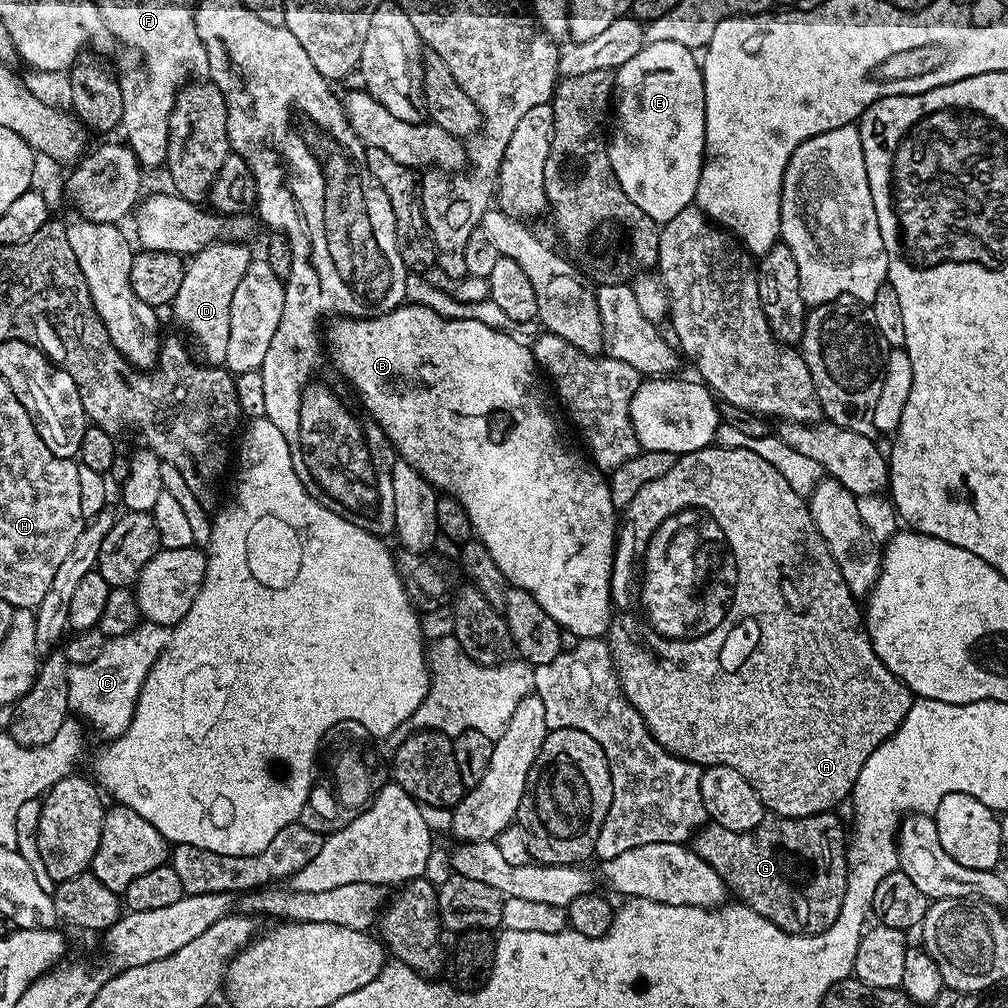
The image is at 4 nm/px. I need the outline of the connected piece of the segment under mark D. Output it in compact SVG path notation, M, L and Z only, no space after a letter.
M217 240L215 244L207 244L202 251L196 253L185 263L182 286L178 286L178 294L173 298L170 311L176 320L196 339L200 347L203 363L209 366L220 366L226 358L226 342L230 342L230 302L234 299L234 290L238 290L238 282L242 282L242 274L253 262L253 253L248 253L249 245L234 240Z

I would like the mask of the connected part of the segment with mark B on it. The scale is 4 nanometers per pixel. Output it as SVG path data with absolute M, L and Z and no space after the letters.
M407 302L395 308L393 312L383 312L380 316L336 318L333 321L328 328L328 344L326 340L326 352L330 357L331 367L337 373L340 371L352 383L353 390L360 395L360 400L364 403L363 411L384 431L395 455L410 466L414 466L414 470L418 470L418 474L425 476L433 488L458 498L458 502L466 506L466 514L470 514L475 539L482 541L486 550L490 550L490 558L498 562L498 570L502 570L509 585L534 594L542 610L546 610L546 614L550 614L550 618L554 618L554 622L558 622L569 637L582 640L607 637L612 627L614 611L612 558L616 555L618 539L618 509L610 498L605 473L597 468L579 447L576 449L568 441L559 418L552 413L552 408L548 405L549 389L538 371L531 347L527 343L524 345L522 341L508 336L512 334L499 328L491 328L473 320L451 320L449 316L439 316L437 312L426 306Z

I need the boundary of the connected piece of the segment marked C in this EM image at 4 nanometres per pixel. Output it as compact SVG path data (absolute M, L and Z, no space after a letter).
M141 622L132 632L109 639L104 645L104 653L94 662L69 667L69 709L89 729L97 728L105 741L126 734L138 706L142 682L146 682L146 674L150 674L171 637L171 631L165 625Z

